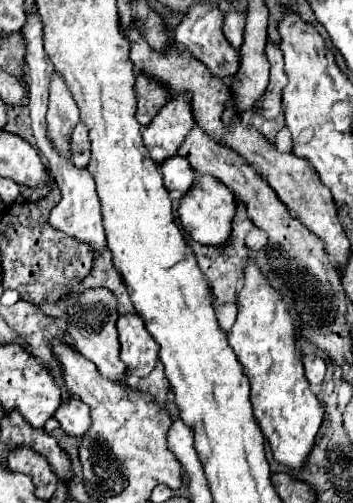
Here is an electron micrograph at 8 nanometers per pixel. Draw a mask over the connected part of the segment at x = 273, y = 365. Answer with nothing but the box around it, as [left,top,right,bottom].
[229,264,325,472]

